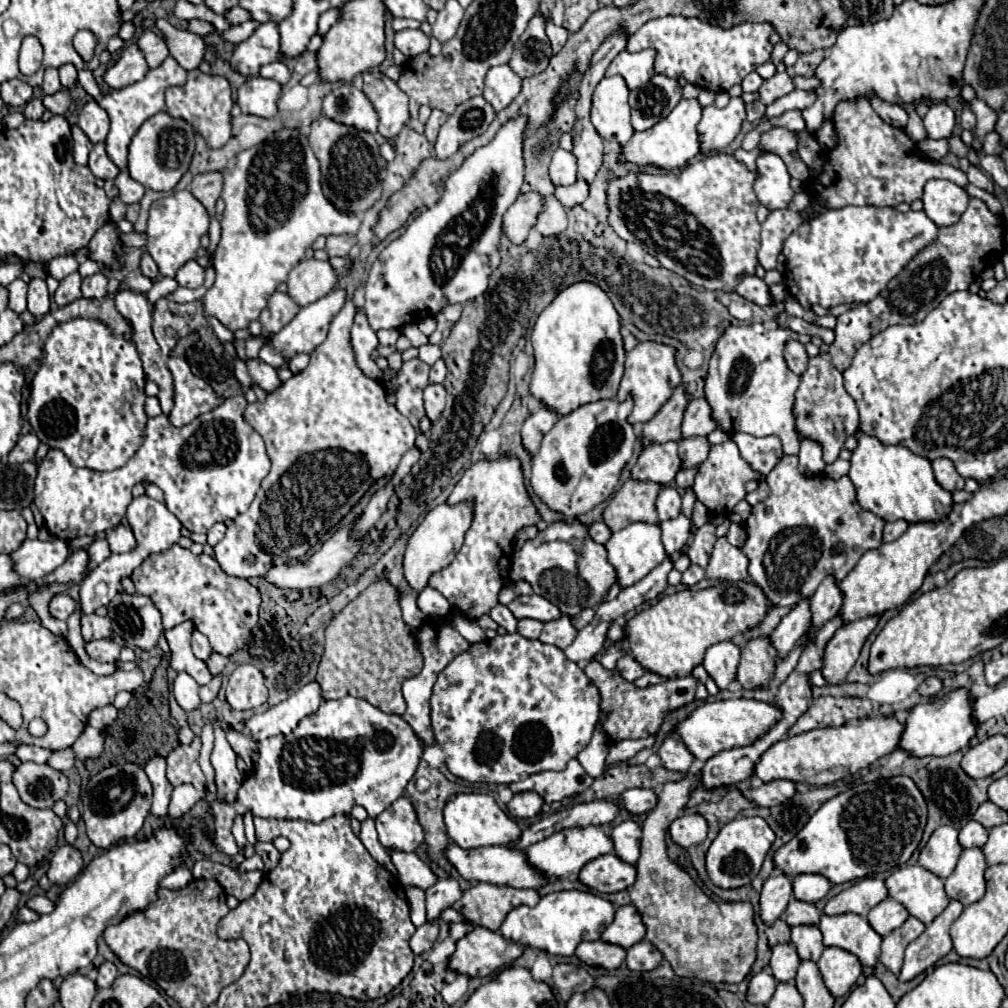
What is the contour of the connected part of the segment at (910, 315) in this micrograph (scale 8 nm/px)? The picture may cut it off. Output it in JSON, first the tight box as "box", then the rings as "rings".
{"box":[829,197,1005,371],"rings":[[[971,197],[961,219],[951,227],[941,227],[937,239],[921,249],[901,269],[901,273],[889,281],[885,291],[881,291],[873,301],[861,303],[837,317],[835,341],[829,349],[835,369],[845,371],[851,365],[857,349],[877,333],[885,331],[889,325],[921,323],[947,295],[955,291],[967,291],[975,279],[975,273],[987,263],[995,261],[1003,251],[1005,233],[999,225],[1005,225],[1003,217],[991,213],[981,199]]]}

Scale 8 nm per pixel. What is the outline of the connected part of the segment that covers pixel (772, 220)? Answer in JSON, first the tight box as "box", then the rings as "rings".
{"box":[759,209,805,269],"rings":[[[777,209],[761,223],[761,247],[759,247],[759,265],[763,269],[775,269],[777,255],[781,253],[785,237],[793,233],[805,219],[797,211]]]}

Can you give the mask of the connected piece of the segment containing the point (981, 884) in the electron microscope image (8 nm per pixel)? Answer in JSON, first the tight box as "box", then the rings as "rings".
{"box":[945,847,987,907],"rings":[[[977,847],[963,849],[955,871],[945,879],[945,891],[947,891],[949,899],[961,901],[965,907],[979,901],[985,895],[985,877],[983,877],[985,869],[987,869],[987,861],[985,861],[985,855],[983,855],[981,849],[977,849]]]}

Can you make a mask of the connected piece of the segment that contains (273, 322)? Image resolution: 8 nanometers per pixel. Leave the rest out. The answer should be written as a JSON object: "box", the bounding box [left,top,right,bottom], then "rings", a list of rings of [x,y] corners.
{"box":[259,293,299,333],"rings":[[[273,293],[259,317],[263,323],[263,333],[279,333],[297,313],[299,305],[287,293]]]}

